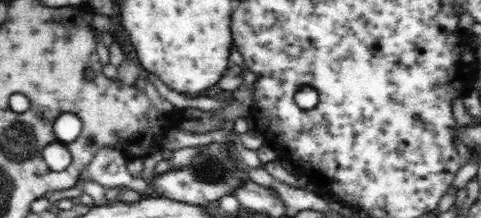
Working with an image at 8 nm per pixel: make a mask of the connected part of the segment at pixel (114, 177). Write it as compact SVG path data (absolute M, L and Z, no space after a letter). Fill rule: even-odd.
M99 148L94 159L85 166L79 182L85 180L96 181L106 189L127 188L138 193L144 193L147 183L144 179L131 177L126 170L126 160L123 152L115 148Z

